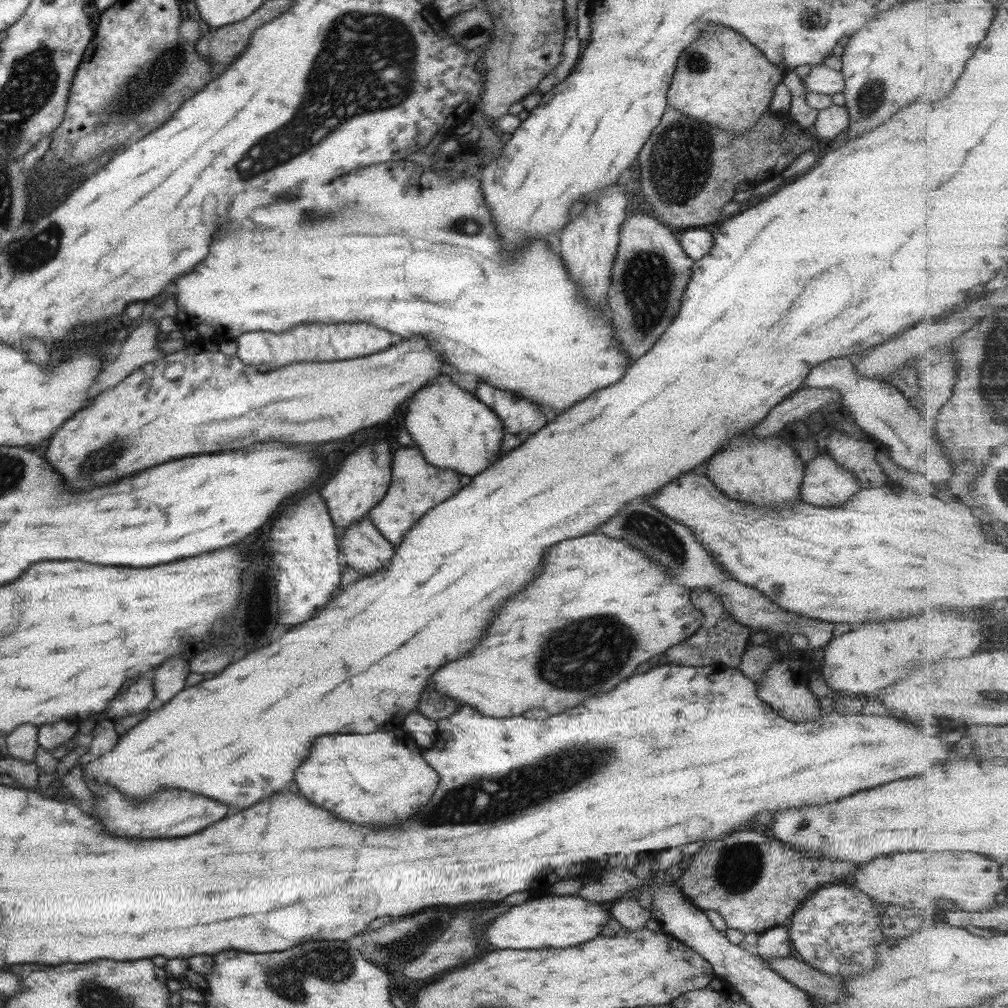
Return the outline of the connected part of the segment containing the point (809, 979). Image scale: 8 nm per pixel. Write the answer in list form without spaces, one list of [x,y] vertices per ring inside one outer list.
[[[788,956],[761,958],[761,960],[768,964],[771,970],[780,974],[781,978],[813,997],[819,996],[825,1002],[831,1002],[832,1004],[839,1004],[845,998],[845,988],[837,978],[829,978],[827,974],[817,972],[801,960]]]

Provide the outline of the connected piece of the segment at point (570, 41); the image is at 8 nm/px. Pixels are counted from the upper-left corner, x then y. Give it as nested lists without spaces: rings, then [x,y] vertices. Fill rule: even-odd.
[[[576,16],[571,20],[567,20],[567,24],[567,37],[564,41],[563,59],[561,59],[552,72],[549,72],[546,78],[543,78],[541,82],[536,84],[535,90],[538,90],[541,94],[551,90],[553,86],[565,80],[578,62],[579,52],[581,52],[581,42],[576,37]]]

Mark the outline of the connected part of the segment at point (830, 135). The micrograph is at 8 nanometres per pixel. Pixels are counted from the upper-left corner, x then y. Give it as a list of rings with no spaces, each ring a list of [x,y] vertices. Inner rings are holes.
[[[831,103],[816,114],[810,131],[814,137],[836,140],[845,132],[848,125],[848,112],[844,106]]]

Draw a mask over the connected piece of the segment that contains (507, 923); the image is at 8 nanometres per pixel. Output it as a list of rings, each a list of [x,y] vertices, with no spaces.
[[[543,895],[539,900],[523,902],[501,914],[485,930],[484,938],[499,950],[537,950],[537,948],[569,948],[593,940],[612,919],[600,903],[575,896]]]

